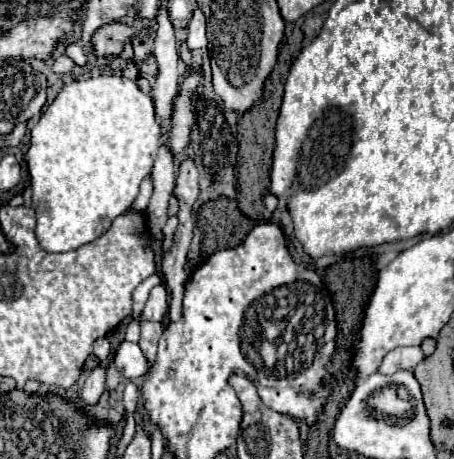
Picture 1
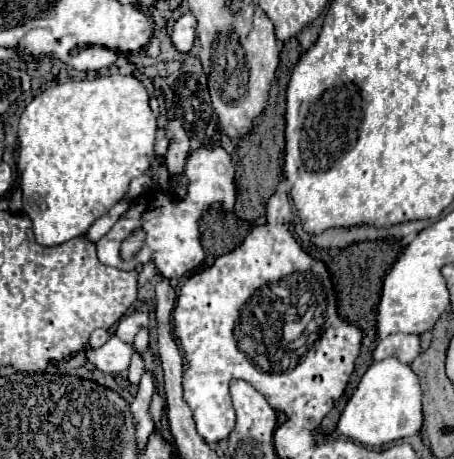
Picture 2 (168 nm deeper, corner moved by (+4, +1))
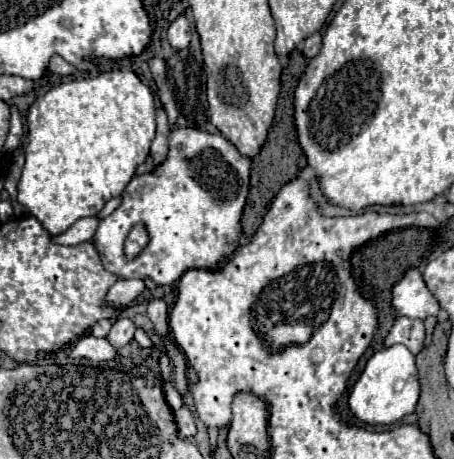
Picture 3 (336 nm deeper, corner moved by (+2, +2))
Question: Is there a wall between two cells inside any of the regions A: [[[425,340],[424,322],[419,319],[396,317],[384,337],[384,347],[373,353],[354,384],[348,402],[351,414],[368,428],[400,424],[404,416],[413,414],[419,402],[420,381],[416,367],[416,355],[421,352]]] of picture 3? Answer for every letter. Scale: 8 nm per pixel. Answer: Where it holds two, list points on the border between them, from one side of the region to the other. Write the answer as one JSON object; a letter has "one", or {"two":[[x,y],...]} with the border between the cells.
{"A":{"two":[[384,347],[400,343],[415,355]]}}

